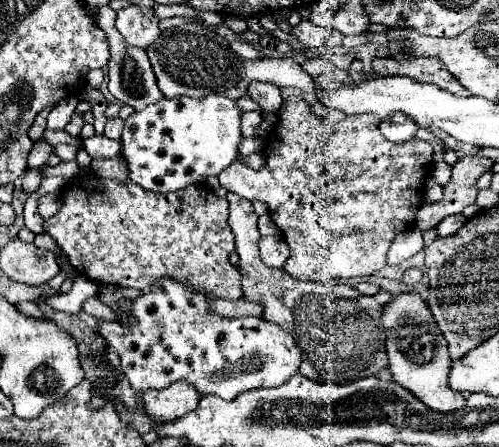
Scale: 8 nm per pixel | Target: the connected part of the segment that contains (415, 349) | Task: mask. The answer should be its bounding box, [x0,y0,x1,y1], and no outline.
[381,294,465,414]

